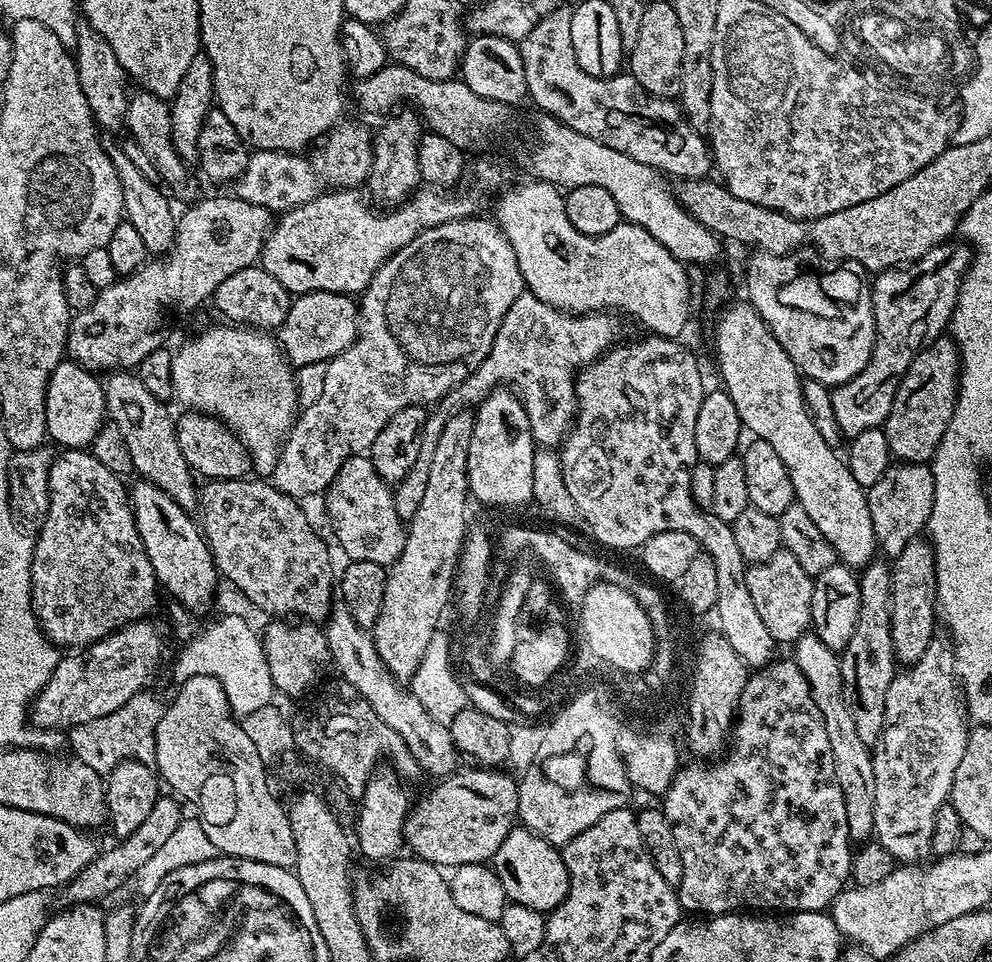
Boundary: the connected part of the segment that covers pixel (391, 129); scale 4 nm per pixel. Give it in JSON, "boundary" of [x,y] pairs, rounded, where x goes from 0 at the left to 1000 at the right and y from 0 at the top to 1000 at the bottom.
{"boundary":[[[414,110],[404,111],[402,114],[396,115],[394,119],[386,122],[387,130],[383,134],[378,134],[377,147],[375,151],[375,176],[371,179],[369,188],[370,203],[373,205],[376,213],[382,214],[387,218],[394,218],[403,215],[411,209],[411,205],[424,194],[423,174],[421,173],[421,164],[425,147],[423,147],[423,133],[425,137],[425,126],[423,117]]]}

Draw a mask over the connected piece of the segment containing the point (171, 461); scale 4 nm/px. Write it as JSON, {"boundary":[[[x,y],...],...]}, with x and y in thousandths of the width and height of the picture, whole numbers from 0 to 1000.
{"boundary":[[[129,385],[114,386],[104,396],[104,400],[108,436],[123,449],[136,494],[159,505],[159,509],[169,514],[179,526],[189,530],[197,529],[200,524],[200,499],[188,476],[183,476],[177,437],[169,429],[170,421],[155,414],[155,410],[143,401],[140,390]]]}

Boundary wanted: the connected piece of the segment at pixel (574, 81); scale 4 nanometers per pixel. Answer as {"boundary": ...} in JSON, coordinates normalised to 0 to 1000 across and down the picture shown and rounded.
{"boundary":[[[576,7],[557,8],[546,19],[546,23],[542,23],[542,27],[538,27],[538,31],[534,31],[534,35],[530,35],[528,42],[523,43],[534,104],[537,104],[547,117],[557,121],[566,129],[575,131],[575,135],[583,135],[583,139],[591,139],[591,143],[599,143],[599,148],[607,148],[607,152],[615,152],[615,156],[623,156],[639,164],[639,168],[647,168],[666,181],[693,187],[713,184],[720,175],[715,147],[690,124],[684,107],[677,102],[655,98],[635,77],[610,80],[591,77],[591,73],[583,69],[583,60],[579,60],[579,43],[575,40],[576,18]]]}

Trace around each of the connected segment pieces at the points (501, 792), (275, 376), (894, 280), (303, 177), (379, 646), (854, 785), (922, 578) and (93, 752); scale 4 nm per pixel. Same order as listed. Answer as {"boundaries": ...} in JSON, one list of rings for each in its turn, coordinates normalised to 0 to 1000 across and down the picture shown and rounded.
{"boundaries":[[[[472,796],[472,798],[467,802],[467,800],[461,800],[454,807],[447,808],[423,833],[416,835],[411,841],[411,849],[407,851],[407,875],[412,886],[418,893],[428,894],[434,898],[443,900],[448,904],[455,904],[466,900],[467,898],[486,898],[495,895],[496,889],[502,884],[502,879],[506,879],[506,875],[510,871],[512,864],[518,860],[521,856],[522,849],[520,843],[522,842],[522,815],[519,810],[515,811],[510,804],[504,802],[508,800],[497,800],[492,796]]],[[[226,339],[230,341],[210,341],[203,349],[198,349],[195,353],[190,353],[181,363],[176,363],[173,371],[173,411],[179,417],[182,416],[186,425],[196,428],[206,428],[210,432],[216,432],[220,437],[225,437],[231,445],[237,449],[239,455],[246,460],[246,467],[250,469],[250,475],[254,478],[254,485],[259,492],[272,493],[282,475],[283,465],[289,454],[290,449],[300,431],[300,419],[298,413],[298,392],[295,379],[291,378],[286,371],[286,365],[281,360],[279,350],[266,343],[259,343],[249,339]]],[[[953,252],[947,254],[945,258],[939,258],[928,270],[922,270],[921,273],[906,279],[894,279],[892,283],[882,284],[881,290],[877,295],[877,302],[879,306],[879,321],[881,322],[881,335],[883,336],[883,354],[879,361],[877,372],[873,376],[873,380],[861,393],[857,393],[857,397],[852,399],[844,399],[838,404],[839,417],[841,418],[841,435],[845,435],[845,443],[848,450],[852,454],[858,455],[869,451],[869,447],[877,447],[878,445],[885,445],[890,442],[891,437],[897,430],[897,422],[901,418],[901,410],[905,405],[905,401],[909,397],[909,393],[913,389],[913,385],[917,385],[917,376],[921,376],[921,372],[930,364],[933,358],[942,356],[945,351],[953,348],[954,342],[957,340],[960,332],[960,324],[964,321],[964,311],[968,305],[968,295],[972,292],[972,287],[976,284],[976,279],[980,275],[980,259],[975,253],[967,252]]],[[[255,157],[248,168],[248,177],[244,177],[242,184],[236,188],[236,202],[240,207],[256,210],[256,214],[269,216],[275,222],[285,222],[291,220],[293,216],[299,216],[308,210],[318,208],[324,195],[324,188],[315,178],[314,169],[305,161],[293,158]]],[[[460,426],[451,433],[446,451],[442,453],[442,464],[438,464],[438,480],[433,480],[429,514],[425,517],[421,530],[417,530],[417,538],[410,542],[405,576],[390,591],[391,600],[383,623],[383,636],[379,640],[379,650],[373,656],[377,672],[381,676],[381,684],[385,684],[392,701],[402,709],[414,708],[415,702],[425,688],[428,676],[436,673],[435,660],[440,657],[440,648],[443,647],[448,631],[452,632],[454,628],[460,590],[468,565],[468,554],[474,544],[474,536],[472,536],[472,524],[474,525],[472,473],[479,438],[479,431],[472,426]]],[[[821,659],[807,661],[800,670],[800,677],[801,688],[808,701],[813,701],[819,725],[825,738],[829,738],[829,746],[833,751],[833,763],[837,766],[837,784],[841,788],[841,805],[845,809],[845,817],[849,817],[849,830],[853,834],[855,872],[860,875],[878,874],[883,864],[880,779],[873,771],[869,771],[865,758],[861,756],[861,746],[851,725],[846,681]]],[[[924,559],[913,563],[909,576],[897,582],[897,663],[901,667],[901,680],[908,691],[925,688],[945,660],[944,589],[942,572],[934,560]]],[[[146,717],[140,719],[126,734],[113,742],[94,749],[80,752],[68,760],[67,771],[71,773],[74,787],[90,796],[102,807],[113,802],[123,790],[137,790],[154,797],[157,793],[158,757],[166,742],[166,731]]]]}

